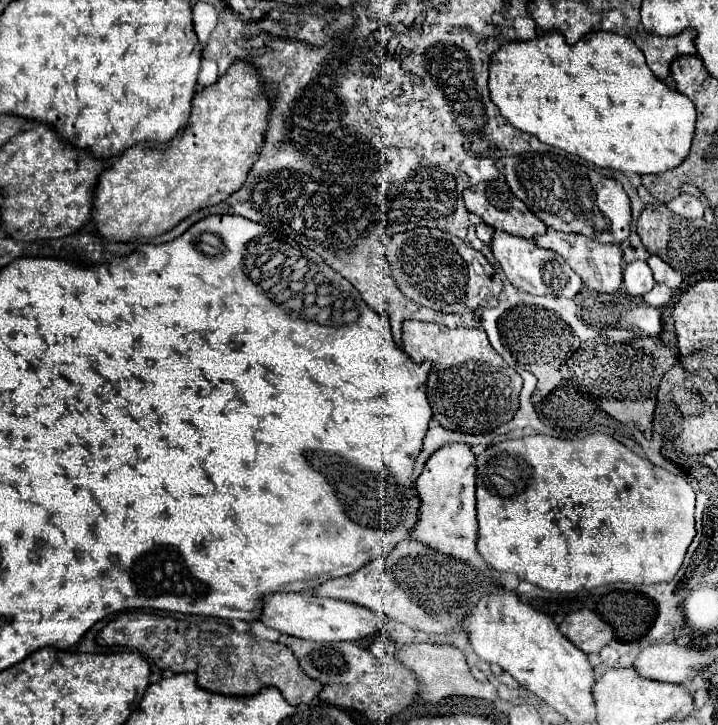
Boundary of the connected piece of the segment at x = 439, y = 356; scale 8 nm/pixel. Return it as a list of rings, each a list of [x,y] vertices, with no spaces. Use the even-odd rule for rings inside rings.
[[[404,321],[402,331],[404,351],[412,359],[430,359],[434,363],[426,391],[434,419],[444,429],[478,435],[494,431],[514,417],[522,377],[492,349],[484,331],[468,327],[448,329],[422,321]]]

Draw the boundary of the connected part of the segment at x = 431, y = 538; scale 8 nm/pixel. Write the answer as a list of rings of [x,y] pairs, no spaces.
[[[454,443],[438,449],[424,465],[416,479],[416,489],[422,499],[420,519],[412,531],[412,539],[466,561],[472,567],[486,569],[476,551],[478,521],[476,521],[476,457],[468,445]]]

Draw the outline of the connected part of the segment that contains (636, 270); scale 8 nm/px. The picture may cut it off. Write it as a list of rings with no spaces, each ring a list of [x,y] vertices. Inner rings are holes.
[[[632,261],[624,267],[624,287],[630,295],[644,295],[654,287],[652,271],[646,261]]]

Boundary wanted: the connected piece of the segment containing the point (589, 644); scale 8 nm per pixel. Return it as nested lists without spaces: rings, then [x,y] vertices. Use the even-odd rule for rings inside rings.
[[[590,609],[568,613],[558,627],[566,639],[586,655],[598,653],[612,639],[612,627]]]

